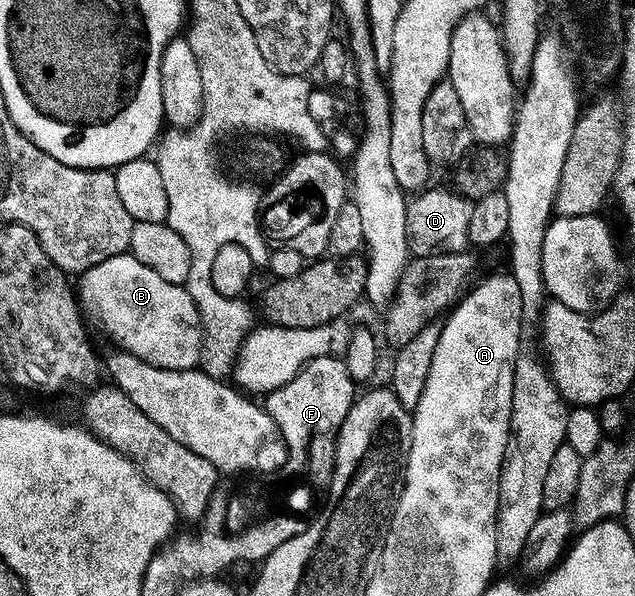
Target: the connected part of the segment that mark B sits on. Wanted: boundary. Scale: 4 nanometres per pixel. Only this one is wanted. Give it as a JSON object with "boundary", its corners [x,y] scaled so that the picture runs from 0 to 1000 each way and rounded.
{"boundary":[[[208,426],[150,446],[124,475],[132,522],[165,549],[186,586],[266,624],[302,624],[315,612],[323,564],[313,520],[287,478],[257,473],[244,453],[231,453]]]}

